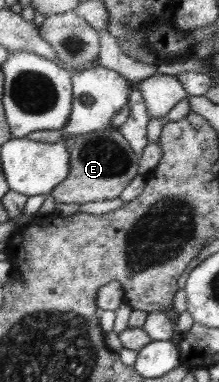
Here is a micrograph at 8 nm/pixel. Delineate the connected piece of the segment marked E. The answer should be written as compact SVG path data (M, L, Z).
M110 127L78 137L68 137L64 142L70 156L69 174L51 191L56 204L86 204L119 198L121 192L138 174L140 154L132 151L130 144L117 128Z

